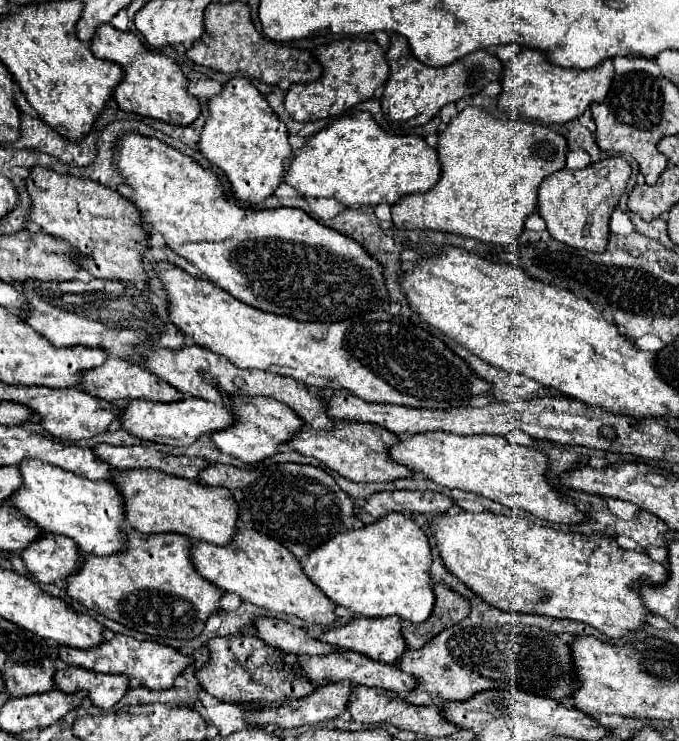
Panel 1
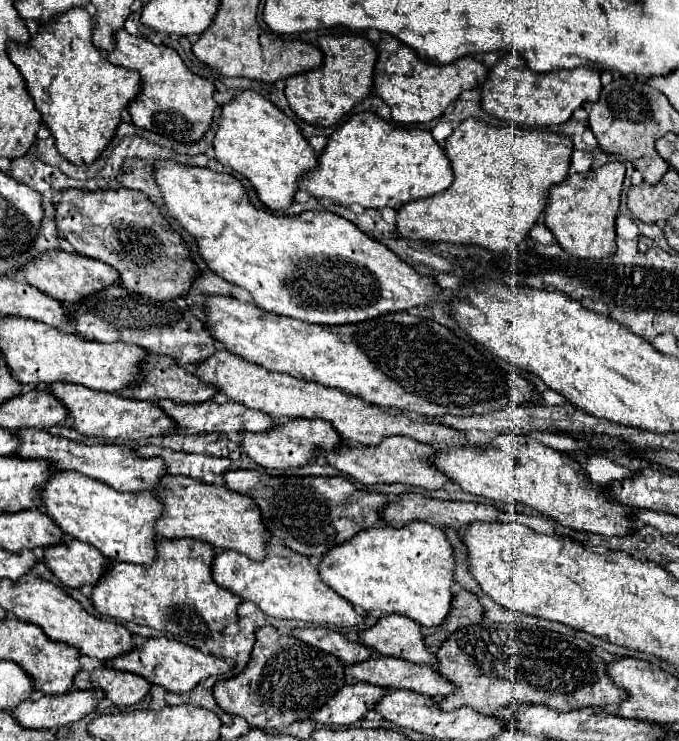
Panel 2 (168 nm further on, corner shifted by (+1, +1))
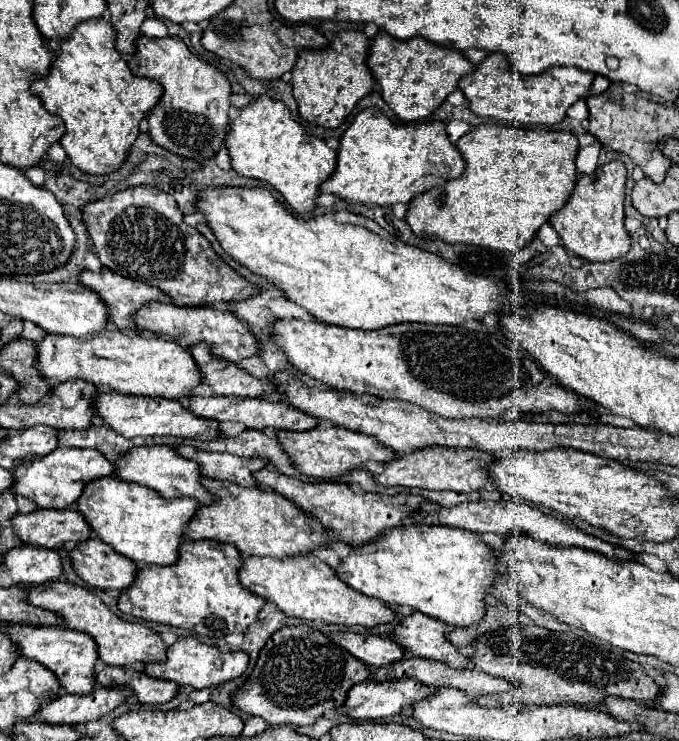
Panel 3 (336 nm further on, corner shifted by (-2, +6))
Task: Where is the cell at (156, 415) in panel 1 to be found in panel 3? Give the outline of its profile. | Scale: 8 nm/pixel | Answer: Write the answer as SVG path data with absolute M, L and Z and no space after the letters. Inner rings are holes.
M193 396L193 404L189 406L195 416L209 418L209 420L231 420L241 422L247 428L263 430L263 428L275 428L275 430L309 430L317 426L317 420L313 416L307 416L305 412L299 412L283 402L273 402L267 398L237 398L237 396L215 396L215 398L201 398Z

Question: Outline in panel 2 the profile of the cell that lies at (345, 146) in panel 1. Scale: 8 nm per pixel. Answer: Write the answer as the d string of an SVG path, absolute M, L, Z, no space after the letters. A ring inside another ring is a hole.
M356 113L344 125L340 125L332 137L328 139L326 149L320 153L318 167L300 181L300 189L310 193L316 199L332 199L338 205L352 205L358 203L362 207L384 209L394 207L400 209L404 203L414 199L424 199L448 189L454 181L450 159L446 157L444 149L434 141L432 133L426 129L404 129L392 127L384 119L374 113Z

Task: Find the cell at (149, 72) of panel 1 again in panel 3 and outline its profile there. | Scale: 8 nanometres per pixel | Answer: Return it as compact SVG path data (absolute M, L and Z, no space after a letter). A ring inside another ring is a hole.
M141 36L135 42L135 52L129 58L129 68L137 76L155 80L163 86L161 100L145 116L149 122L149 136L155 144L179 156L199 160L201 164L209 160L213 152L221 150L229 124L231 86L215 66L201 62L177 36Z

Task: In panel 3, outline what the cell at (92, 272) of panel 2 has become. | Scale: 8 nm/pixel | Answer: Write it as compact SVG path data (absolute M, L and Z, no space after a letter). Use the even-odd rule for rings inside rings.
M101 268L101 272L83 270L79 274L79 282L99 292L99 298L105 302L109 312L109 322L113 322L117 328L133 330L137 332L135 324L131 322L131 316L149 300L163 300L165 294L161 294L157 288L143 284L139 280L125 278L117 272L111 272L109 268Z

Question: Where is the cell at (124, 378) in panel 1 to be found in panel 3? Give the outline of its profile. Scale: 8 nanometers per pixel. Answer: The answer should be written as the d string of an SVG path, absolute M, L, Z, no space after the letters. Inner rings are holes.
M195 344L189 348L191 356L201 372L203 384L211 386L217 396L239 396L253 398L261 394L273 394L269 378L255 378L237 364L215 358L205 344Z

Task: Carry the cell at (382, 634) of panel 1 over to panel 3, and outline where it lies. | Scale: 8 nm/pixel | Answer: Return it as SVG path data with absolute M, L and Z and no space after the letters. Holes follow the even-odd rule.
M421 612L407 616L393 632L391 638L401 644L401 648L417 658L429 658L445 662L451 668L465 668L469 658L461 654L445 638L445 624L441 620L429 618Z

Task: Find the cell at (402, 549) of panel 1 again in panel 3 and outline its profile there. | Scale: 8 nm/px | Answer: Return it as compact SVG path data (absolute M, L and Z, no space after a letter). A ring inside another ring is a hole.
M399 526L385 530L373 542L351 548L335 574L353 590L379 598L389 606L405 604L449 626L477 624L485 612L483 596L497 572L493 548L473 532L451 526Z

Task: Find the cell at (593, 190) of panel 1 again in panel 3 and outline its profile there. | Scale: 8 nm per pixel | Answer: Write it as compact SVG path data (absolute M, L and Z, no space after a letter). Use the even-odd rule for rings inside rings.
M619 160L603 164L593 174L583 174L577 178L577 184L565 206L559 208L549 220L567 250L589 262L615 260L629 252L631 240L623 228L625 178L627 168Z

